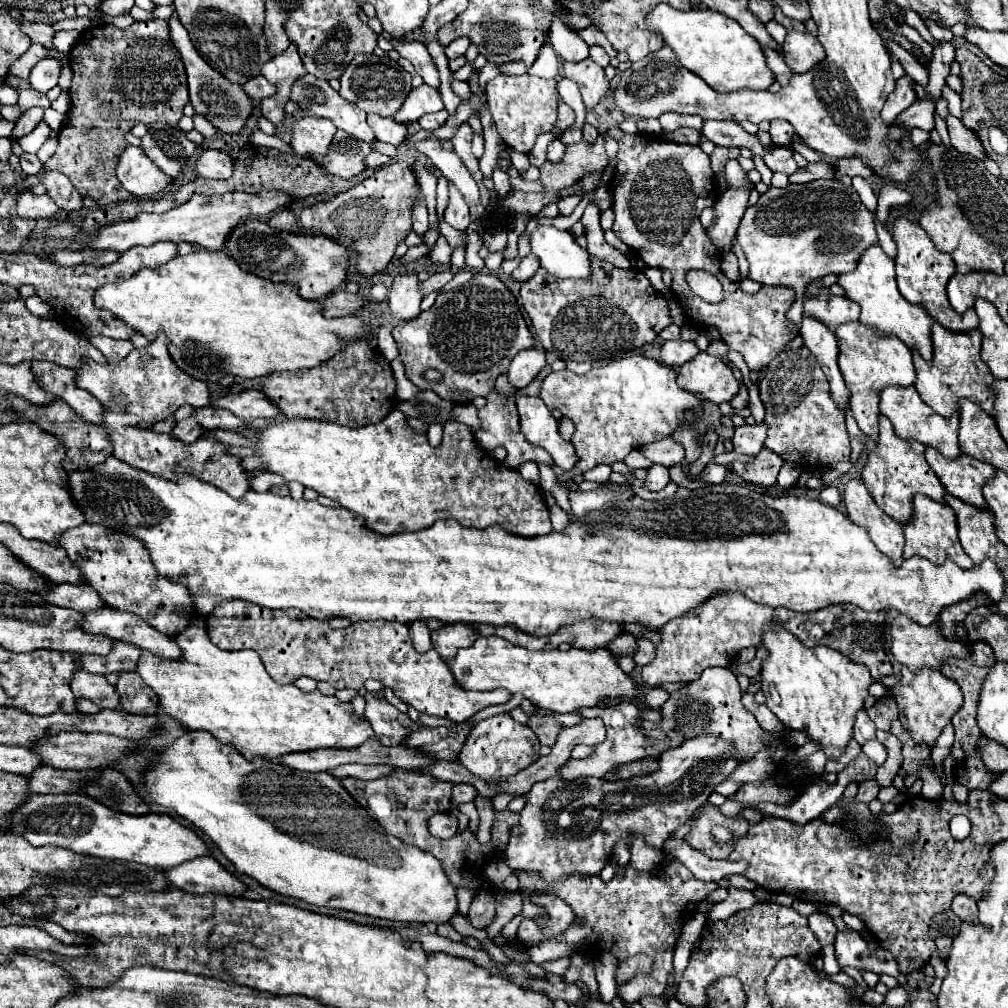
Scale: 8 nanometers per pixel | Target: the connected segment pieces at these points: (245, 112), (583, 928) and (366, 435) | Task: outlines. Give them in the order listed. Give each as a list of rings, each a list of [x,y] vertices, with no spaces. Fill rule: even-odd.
[[[173,18],[169,20],[169,28],[171,28],[171,40],[177,46],[177,50],[181,52],[185,70],[187,70],[187,80],[189,80],[189,98],[191,104],[195,108],[197,114],[205,116],[219,132],[223,134],[239,134],[247,122],[247,118],[253,114],[255,102],[247,96],[247,92],[243,90],[243,86],[229,82],[225,76],[221,76],[217,70],[213,70],[201,56],[199,52],[193,48],[187,30],[183,28],[183,24]]]
[[[677,858],[673,864],[661,868],[655,874],[637,872],[631,864],[621,868],[611,882],[603,882],[599,876],[569,876],[565,881],[549,885],[537,873],[518,873],[519,890],[529,897],[535,892],[553,890],[561,900],[565,900],[575,918],[583,920],[577,926],[577,944],[583,940],[595,942],[597,950],[615,954],[617,960],[625,960],[635,954],[647,954],[655,960],[651,976],[637,974],[631,982],[619,988],[619,996],[633,1004],[643,996],[661,996],[667,986],[667,974],[673,970],[673,948],[683,928],[683,918],[695,912],[695,904],[704,900],[715,888],[717,882],[697,880]]]
[[[391,410],[391,414],[379,424],[363,428],[345,428],[339,424],[305,418],[289,420],[285,416],[273,420],[257,420],[255,424],[263,426],[255,448],[263,456],[267,470],[283,476],[287,482],[297,480],[303,486],[317,490],[321,496],[339,502],[343,508],[363,516],[367,520],[367,528],[379,534],[423,530],[441,518],[455,518],[459,524],[471,528],[487,528],[491,524],[499,524],[511,534],[529,538],[553,530],[549,508],[539,486],[523,480],[517,470],[511,470],[493,460],[489,452],[479,450],[471,428],[455,420],[445,423],[443,440],[439,446],[431,446],[427,434],[411,428],[399,410]]]

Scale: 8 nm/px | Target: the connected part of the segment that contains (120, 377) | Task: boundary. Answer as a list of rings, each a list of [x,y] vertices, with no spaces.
[[[159,334],[159,338],[149,346],[133,350],[119,364],[89,362],[81,370],[77,370],[75,382],[79,388],[91,392],[107,410],[137,414],[141,418],[141,428],[153,428],[153,424],[167,420],[183,404],[191,404],[195,408],[209,404],[207,384],[191,378],[175,366],[175,362],[167,354],[165,334]]]

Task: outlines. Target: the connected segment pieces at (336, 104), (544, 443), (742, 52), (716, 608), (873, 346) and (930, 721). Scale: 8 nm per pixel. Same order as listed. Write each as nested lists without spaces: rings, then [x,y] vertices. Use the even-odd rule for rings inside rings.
[[[311,74],[299,78],[293,86],[291,100],[299,102],[301,108],[309,110],[315,116],[329,118],[337,128],[367,142],[369,146],[377,142],[373,130],[365,122],[365,112],[355,108],[355,104],[343,100],[327,80],[317,80]]]
[[[517,394],[517,408],[521,420],[521,432],[527,442],[545,448],[553,462],[569,472],[575,468],[579,458],[575,456],[575,448],[571,442],[563,440],[557,432],[557,420],[551,416],[551,410],[543,404],[539,396],[521,396]]]
[[[659,4],[649,12],[647,26],[659,30],[663,40],[675,50],[679,62],[693,74],[701,76],[717,92],[737,92],[743,88],[767,90],[775,82],[775,74],[767,68],[759,42],[721,12],[709,8],[681,12],[669,4]]]
[[[739,592],[717,594],[695,608],[689,616],[675,618],[659,630],[663,642],[657,646],[655,660],[643,666],[643,682],[657,688],[665,682],[693,682],[705,668],[727,668],[743,648],[757,646],[761,642],[763,626],[767,622],[767,606],[755,604]]]
[[[849,322],[839,326],[839,368],[845,384],[851,390],[851,412],[859,424],[859,430],[875,442],[879,436],[879,392],[885,386],[913,386],[915,366],[911,350],[895,336],[877,336],[869,326],[861,322]]]
[[[901,668],[901,680],[897,686],[893,686],[895,702],[899,706],[899,720],[905,730],[909,730],[911,738],[917,744],[927,744],[929,748],[935,746],[939,734],[947,724],[951,724],[951,716],[959,710],[959,704],[963,704],[961,688],[955,684],[955,680],[945,678],[941,672],[923,668],[917,672],[909,672],[909,668]]]

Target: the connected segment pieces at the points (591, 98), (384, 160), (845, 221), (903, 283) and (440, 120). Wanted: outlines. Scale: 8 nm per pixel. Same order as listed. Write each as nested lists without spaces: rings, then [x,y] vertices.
[[[591,58],[577,62],[577,64],[565,62],[563,76],[573,80],[579,86],[587,110],[595,108],[599,104],[599,100],[609,92],[609,80],[607,80],[603,68],[597,66]]]
[[[371,152],[371,154],[367,156],[367,160],[365,160],[365,162],[367,162],[367,166],[369,166],[369,168],[373,168],[373,170],[375,170],[375,168],[381,168],[381,166],[387,166],[387,164],[389,164],[389,160],[391,160],[391,158],[389,158],[389,156],[385,156],[385,154]]]
[[[839,180],[789,184],[785,188],[771,188],[759,198],[755,206],[747,208],[737,230],[737,242],[749,260],[751,280],[769,286],[787,286],[795,292],[796,301],[788,310],[786,318],[789,327],[795,327],[800,332],[805,294],[803,288],[807,288],[807,280],[819,280],[819,276],[827,274],[851,272],[851,268],[855,268],[855,260],[859,260],[859,256],[871,248],[871,244],[877,244],[875,216],[861,204],[855,188],[845,186]]]
[[[905,218],[895,220],[893,240],[895,240],[897,250],[899,250],[899,254],[895,258],[895,268],[897,268],[899,292],[903,294],[903,298],[911,304],[921,304],[935,322],[939,322],[943,328],[947,328],[951,332],[975,330],[979,324],[975,310],[971,308],[965,314],[957,314],[947,300],[947,282],[955,274],[953,258],[945,252],[939,252],[935,248],[935,244],[931,242],[931,238],[921,230],[921,226],[917,226]]]
[[[441,110],[441,112],[435,112],[435,114],[425,114],[421,120],[419,120],[419,126],[423,128],[423,130],[437,130],[437,128],[441,128],[445,122],[447,122],[447,118],[449,118],[449,114],[445,112],[445,110]]]

